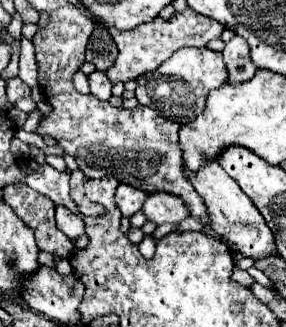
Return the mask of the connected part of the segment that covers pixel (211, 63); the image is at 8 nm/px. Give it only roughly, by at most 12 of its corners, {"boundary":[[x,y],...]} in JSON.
{"boundary":[[180,48],[134,94],[188,124],[222,86],[220,52]]}

